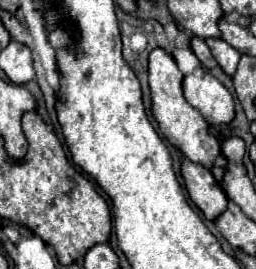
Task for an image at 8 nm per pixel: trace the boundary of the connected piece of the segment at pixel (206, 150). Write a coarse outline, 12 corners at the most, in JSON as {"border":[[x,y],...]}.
{"border":[[163,48],[149,54],[153,118],[191,162],[211,168],[219,142],[185,100]]}

